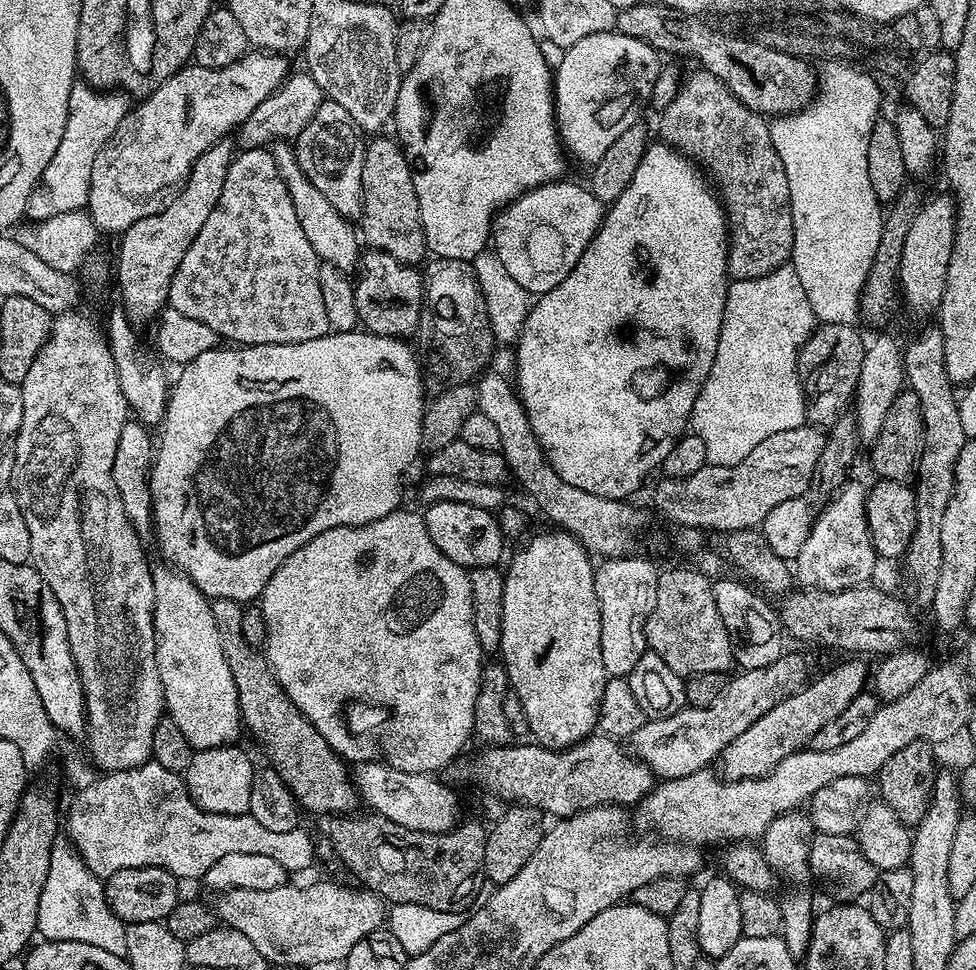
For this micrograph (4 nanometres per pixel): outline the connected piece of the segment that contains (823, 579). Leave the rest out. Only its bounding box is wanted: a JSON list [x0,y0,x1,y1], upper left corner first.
[794,478,878,592]

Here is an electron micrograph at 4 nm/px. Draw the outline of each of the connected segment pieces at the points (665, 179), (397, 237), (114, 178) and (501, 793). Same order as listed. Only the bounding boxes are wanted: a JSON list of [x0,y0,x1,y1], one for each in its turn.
[[514,142,730,501],[358,135,426,265],[86,50,290,234],[446,734,654,818]]

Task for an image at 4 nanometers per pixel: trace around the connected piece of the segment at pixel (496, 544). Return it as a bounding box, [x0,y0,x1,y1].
[423,502,505,570]

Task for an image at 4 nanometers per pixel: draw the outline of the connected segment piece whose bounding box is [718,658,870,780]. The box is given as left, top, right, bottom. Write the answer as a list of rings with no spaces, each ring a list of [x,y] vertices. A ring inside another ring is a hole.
[[[846,658],[837,668],[824,672],[816,681],[805,683],[799,692],[779,700],[762,718],[758,718],[730,746],[726,746],[718,757],[719,771],[726,780],[759,780],[766,775],[782,758],[801,751],[805,746],[811,745],[814,734],[826,726],[833,718],[838,718],[860,692],[865,691],[870,680],[870,668],[863,664],[863,659]]]

